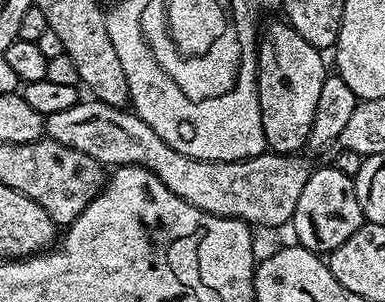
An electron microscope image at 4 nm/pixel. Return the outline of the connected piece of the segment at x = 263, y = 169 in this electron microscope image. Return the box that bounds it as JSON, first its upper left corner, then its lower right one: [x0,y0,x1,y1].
[44,97,312,228]

